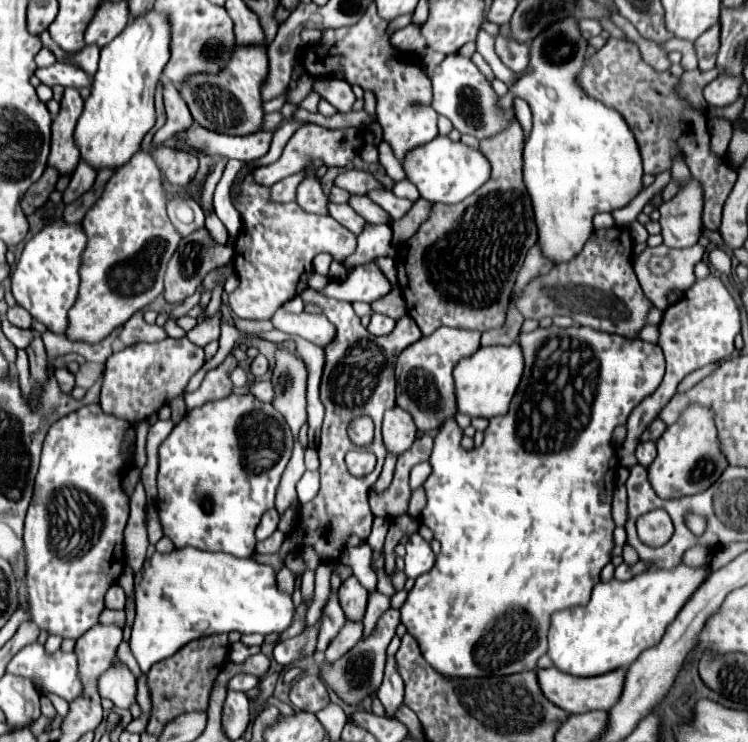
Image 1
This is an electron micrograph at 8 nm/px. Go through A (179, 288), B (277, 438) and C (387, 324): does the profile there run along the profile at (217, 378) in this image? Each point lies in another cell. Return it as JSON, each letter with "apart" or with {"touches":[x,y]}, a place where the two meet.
{"A":"apart","B":{"touches":[211,400]},"C":"apart"}

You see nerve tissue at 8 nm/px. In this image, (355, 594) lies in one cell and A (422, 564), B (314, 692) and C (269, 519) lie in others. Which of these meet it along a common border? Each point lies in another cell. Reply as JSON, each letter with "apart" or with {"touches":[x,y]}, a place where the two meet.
{"A":"apart","B":"apart","C":"apart"}

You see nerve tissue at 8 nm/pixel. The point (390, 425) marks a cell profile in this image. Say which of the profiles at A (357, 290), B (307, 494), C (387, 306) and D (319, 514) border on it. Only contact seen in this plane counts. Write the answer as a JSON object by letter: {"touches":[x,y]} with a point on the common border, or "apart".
{"A":"apart","B":"apart","C":"apart","D":{"touches":[380,428]}}

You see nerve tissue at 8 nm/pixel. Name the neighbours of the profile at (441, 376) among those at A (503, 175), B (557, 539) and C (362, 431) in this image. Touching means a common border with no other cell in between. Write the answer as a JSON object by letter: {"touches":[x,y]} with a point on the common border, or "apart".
{"A":{"touches":[454,327]},"B":{"touches":[445,420]},"C":"apart"}

